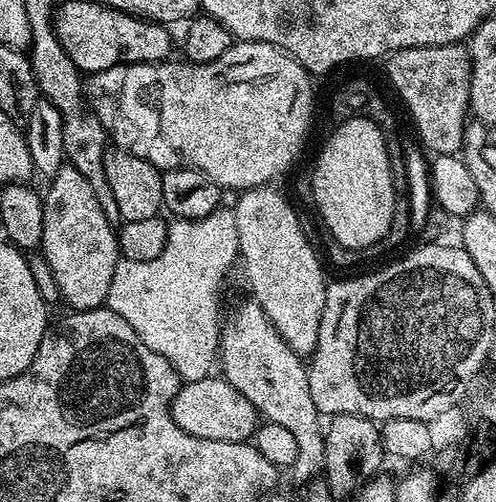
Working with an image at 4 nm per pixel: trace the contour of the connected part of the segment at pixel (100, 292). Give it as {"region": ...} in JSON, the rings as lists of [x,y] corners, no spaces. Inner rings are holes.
{"region":[[[65,165],[47,183],[48,191],[43,191],[44,215],[42,216],[42,240],[39,252],[54,274],[54,281],[63,305],[72,307],[73,311],[98,310],[105,305],[107,293],[110,292],[110,280],[114,280],[114,268],[120,261],[120,245],[116,243],[117,227],[106,220],[106,212],[102,212],[102,204],[98,204],[98,196],[94,196],[94,188],[86,181],[86,176],[78,172],[78,168]]]}

